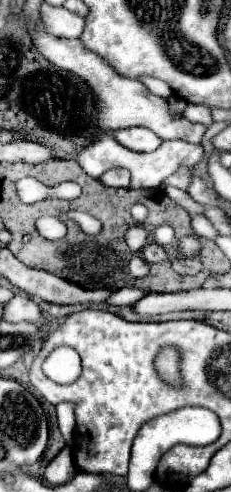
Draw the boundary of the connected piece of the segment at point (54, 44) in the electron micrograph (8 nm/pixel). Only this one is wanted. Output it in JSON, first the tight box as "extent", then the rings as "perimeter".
{"extent":[34,25,206,143],"perimeter":[[[44,25],[40,31],[34,35],[34,45],[36,49],[54,65],[74,73],[76,77],[82,77],[86,85],[90,85],[90,93],[94,93],[98,101],[98,125],[106,131],[114,129],[124,129],[124,127],[148,127],[154,131],[160,139],[182,139],[188,143],[200,143],[202,135],[206,133],[206,125],[200,123],[190,123],[182,115],[176,115],[168,109],[166,99],[152,95],[140,81],[136,79],[126,79],[120,77],[104,59],[98,55],[86,51],[80,43],[80,39],[56,39],[44,31]]]}

